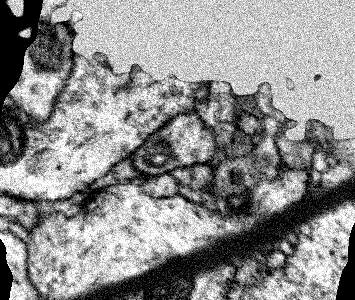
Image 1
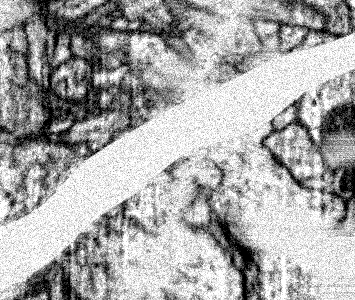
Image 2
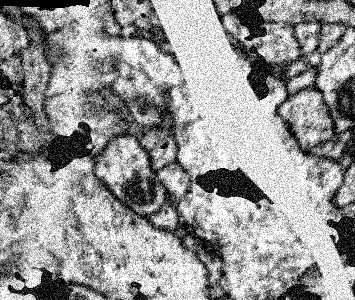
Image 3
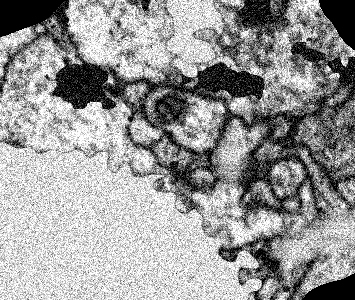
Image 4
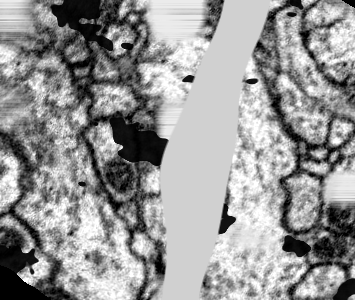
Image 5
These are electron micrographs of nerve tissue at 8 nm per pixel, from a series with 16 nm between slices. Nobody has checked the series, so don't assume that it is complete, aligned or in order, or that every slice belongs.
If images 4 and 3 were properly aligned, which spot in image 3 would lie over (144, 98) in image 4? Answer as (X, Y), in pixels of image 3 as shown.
(161, 211)

